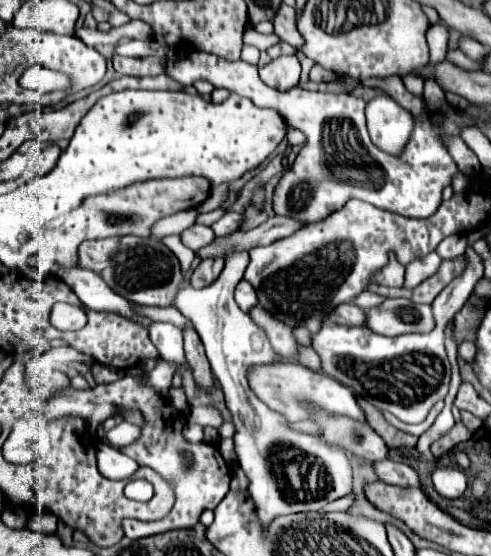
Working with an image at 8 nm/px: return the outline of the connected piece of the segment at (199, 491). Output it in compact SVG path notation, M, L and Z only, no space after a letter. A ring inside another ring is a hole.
M124 375L122 379L114 383L96 385L88 391L76 391L74 387L68 387L64 393L58 393L54 399L50 399L46 405L42 405L42 419L54 419L60 415L80 415L90 427L92 434L96 433L98 426L108 417L124 417L122 411L136 409L144 417L144 425L140 427L140 437L132 443L122 447L120 451L128 457L132 457L138 465L152 467L154 471L162 475L173 487L175 503L172 511L158 519L158 521L136 521L136 519L124 519L124 535L130 539L150 537L174 529L192 529L202 511L214 509L228 493L230 485L230 471L220 459L220 451L210 443L188 443L182 435L182 427L186 425L186 415L172 407L164 397L160 397L152 385L148 385L140 375ZM185 452L194 455L194 463L189 467L185 460Z

